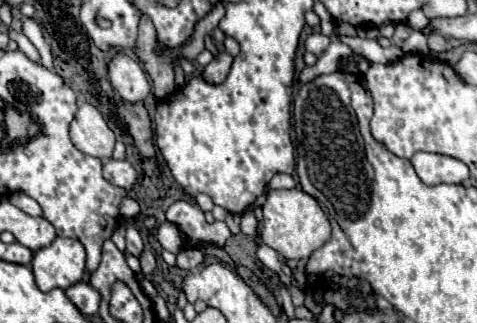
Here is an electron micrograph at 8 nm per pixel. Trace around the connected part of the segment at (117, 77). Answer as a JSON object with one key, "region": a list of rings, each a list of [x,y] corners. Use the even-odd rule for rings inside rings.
{"region":[[[116,55],[112,59],[108,77],[116,93],[128,103],[144,101],[152,93],[152,83],[148,75],[138,65],[138,61],[128,55]]]}

